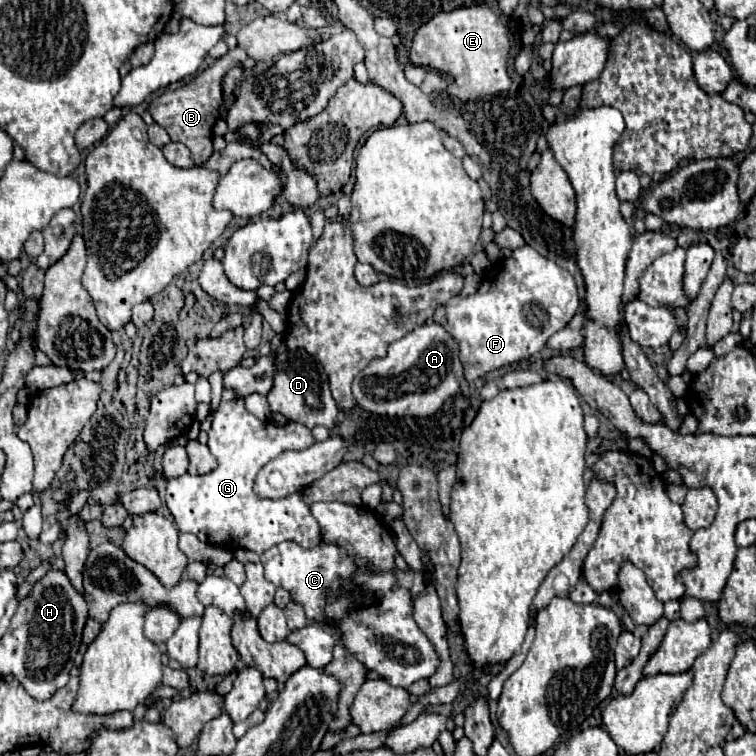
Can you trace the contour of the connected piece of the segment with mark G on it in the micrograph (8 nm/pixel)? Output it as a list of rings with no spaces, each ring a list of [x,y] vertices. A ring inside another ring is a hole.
[[[224,390],[218,412],[208,430],[208,448],[218,460],[218,468],[204,476],[180,476],[168,480],[166,506],[176,520],[180,532],[192,532],[202,542],[222,548],[246,548],[256,554],[266,552],[284,540],[294,540],[306,548],[318,544],[318,522],[304,502],[304,488],[284,498],[262,498],[254,492],[254,478],[276,456],[286,450],[300,452],[316,440],[312,430],[288,422],[278,426],[274,420],[260,420],[244,406],[244,398],[236,390]]]

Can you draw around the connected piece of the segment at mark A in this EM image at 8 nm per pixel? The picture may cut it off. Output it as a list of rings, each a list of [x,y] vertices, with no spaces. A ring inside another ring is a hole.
[[[438,322],[422,324],[404,338],[390,344],[384,358],[372,360],[352,382],[358,406],[382,416],[426,418],[460,390],[462,382],[460,348],[456,340]]]

